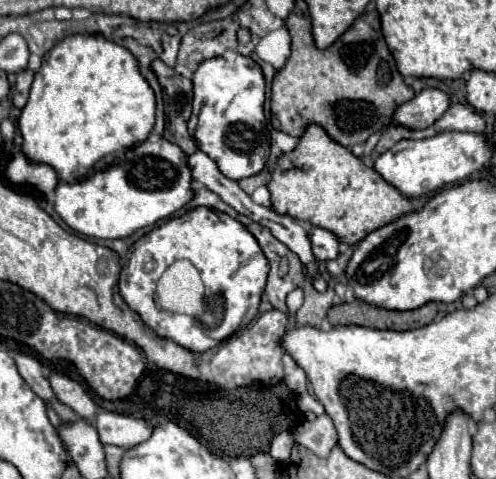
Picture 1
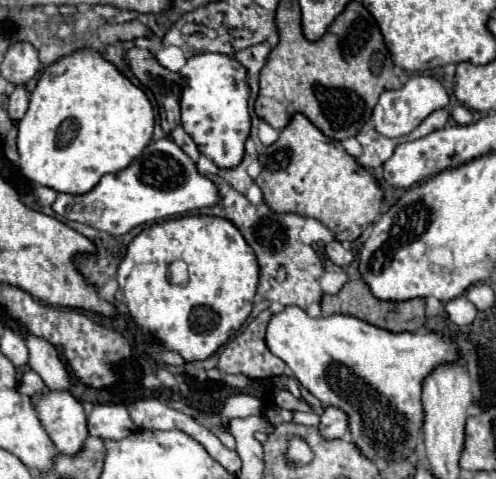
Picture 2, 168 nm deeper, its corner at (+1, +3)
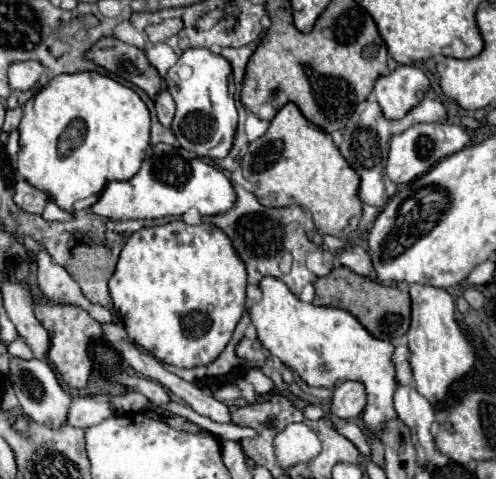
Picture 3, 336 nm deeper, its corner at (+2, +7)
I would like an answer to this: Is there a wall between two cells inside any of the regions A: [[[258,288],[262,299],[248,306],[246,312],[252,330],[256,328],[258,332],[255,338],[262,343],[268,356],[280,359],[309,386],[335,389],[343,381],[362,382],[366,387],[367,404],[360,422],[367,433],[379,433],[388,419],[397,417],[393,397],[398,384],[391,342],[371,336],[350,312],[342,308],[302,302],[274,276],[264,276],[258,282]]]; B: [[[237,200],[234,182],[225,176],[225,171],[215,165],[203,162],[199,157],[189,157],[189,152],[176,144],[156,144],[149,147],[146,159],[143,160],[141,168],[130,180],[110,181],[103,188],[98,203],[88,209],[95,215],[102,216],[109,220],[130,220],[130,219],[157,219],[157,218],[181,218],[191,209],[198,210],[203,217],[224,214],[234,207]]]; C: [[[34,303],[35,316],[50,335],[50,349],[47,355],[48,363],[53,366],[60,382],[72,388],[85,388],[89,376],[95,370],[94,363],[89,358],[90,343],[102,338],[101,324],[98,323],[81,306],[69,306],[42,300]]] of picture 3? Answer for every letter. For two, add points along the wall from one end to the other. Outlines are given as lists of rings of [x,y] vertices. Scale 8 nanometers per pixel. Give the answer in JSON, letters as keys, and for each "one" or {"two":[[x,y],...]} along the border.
{"A":"one","B":"one","C":"one"}

